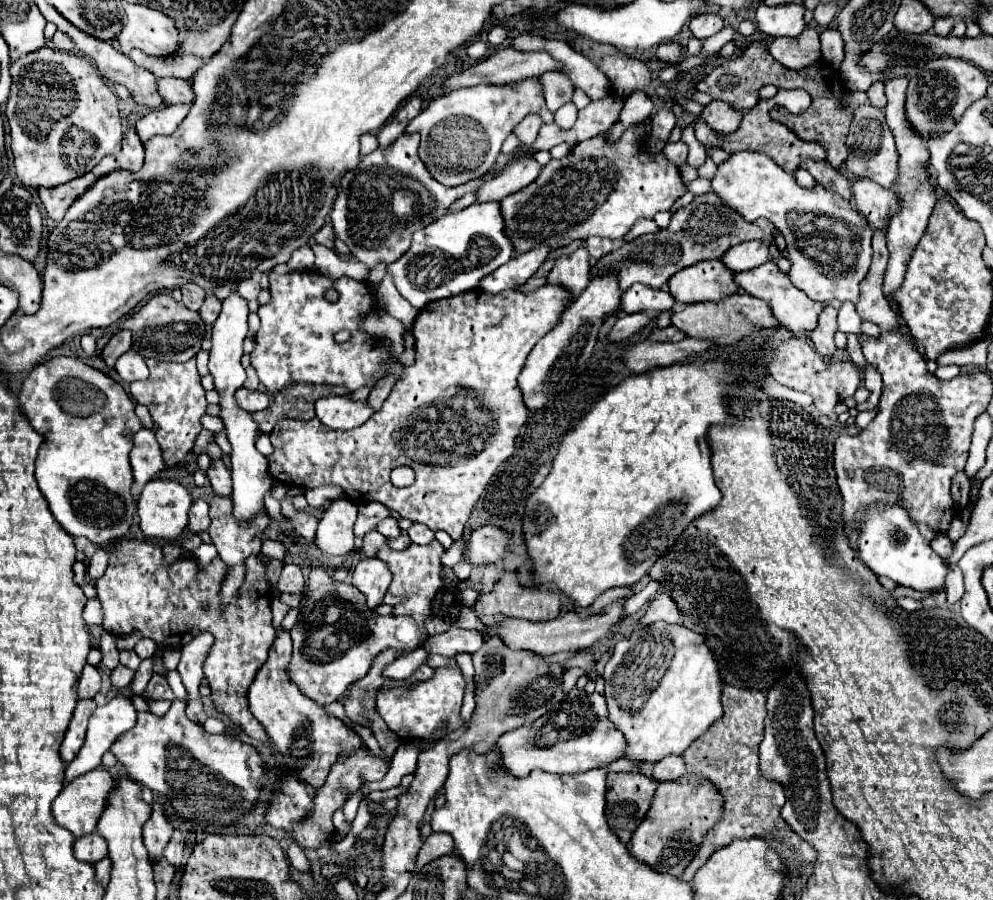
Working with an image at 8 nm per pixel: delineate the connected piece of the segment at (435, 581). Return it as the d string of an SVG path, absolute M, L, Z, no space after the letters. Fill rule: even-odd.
M431 541L427 545L415 545L411 543L407 549L403 551L393 551L387 547L379 547L377 549L377 557L381 561L385 561L393 573L393 581L389 585L389 593L397 595L397 597L407 597L403 603L399 603L395 607L395 615L409 615L415 619L415 623L419 627L423 627L423 619L429 615L431 611L431 603L433 597L443 589L443 581L441 581L441 555L443 555L443 547L439 545L439 541Z

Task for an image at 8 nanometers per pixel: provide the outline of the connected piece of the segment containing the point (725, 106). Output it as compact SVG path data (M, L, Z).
M711 101L703 109L701 119L707 121L719 133L731 133L739 127L739 123L743 119L743 111L737 111L735 107L731 107L729 103L723 103L723 101Z

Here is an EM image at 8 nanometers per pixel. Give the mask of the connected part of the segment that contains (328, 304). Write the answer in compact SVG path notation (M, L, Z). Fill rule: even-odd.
M291 271L285 275L269 273L269 291L271 301L267 305L261 305L257 309L257 315L261 319L261 329L257 333L257 345L251 353L251 365L257 371L259 381L269 391L279 391L293 383L323 383L323 385L343 385L351 391L363 387L363 383L371 381L371 373L381 365L385 359L385 349L377 347L377 337L359 331L361 319L375 307L375 297L371 295L369 287L365 283L359 283L349 277L331 279L329 275L317 273L317 271ZM329 289L335 289L339 293L337 301L327 301L325 293ZM341 329L351 331L351 339L347 343L337 343L333 335Z

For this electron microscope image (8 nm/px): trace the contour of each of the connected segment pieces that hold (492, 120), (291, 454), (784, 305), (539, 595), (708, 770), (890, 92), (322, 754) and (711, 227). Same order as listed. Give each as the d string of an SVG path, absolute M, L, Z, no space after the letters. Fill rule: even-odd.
M527 77L507 85L463 87L441 95L407 125L407 133L421 133L421 159L435 179L443 173L449 173L449 177L463 177L465 173L461 183L467 183L487 173L495 163L505 137L527 113L539 113L545 123L553 121L553 115L545 107L539 77Z
M551 283L535 291L507 289L497 295L475 289L451 299L427 303L427 307L419 311L411 329L415 339L415 363L403 369L403 379L395 383L381 409L375 411L367 423L351 431L331 431L323 427L317 417L309 421L279 419L271 431L271 443L275 447L269 457L271 477L283 485L305 489L325 483L339 485L357 505L377 501L387 505L387 509L399 517L423 523L433 531L443 529L453 537L453 541L461 539L473 505L497 467L511 457L515 437L527 421L529 411L517 383L525 359L535 343L559 323L563 311L571 303L573 299L567 299L567 291ZM455 395L469 395L469 411L445 405L445 399ZM401 465L415 471L415 483L405 489L393 487L389 479L389 473Z
M765 263L765 265L761 265L761 267L751 269L751 271L735 273L735 281L737 281L739 287L743 287L749 295L763 299L763 301L771 307L771 311L773 311L773 315L777 317L777 321L779 321L787 331L791 331L793 335L801 337L801 335L805 335L807 331L815 329L815 325L817 325L817 315L821 313L823 303L817 303L817 301L809 299L803 291L799 291L799 289L789 281L789 277L779 271L779 267L777 267L775 263Z
M505 571L501 573L501 581L495 583L495 591L479 597L479 601L475 603L475 611L483 615L503 613L505 617L549 621L559 617L561 601L559 591L521 587L517 583L517 573Z
M723 687L721 691L723 701L723 717L715 721L709 731L705 731L691 747L683 753L685 767L689 775L699 775L713 783L717 791L723 795L723 815L715 827L707 833L703 843L699 845L699 851L695 853L695 859L689 863L689 867L683 871L683 881L691 881L695 871L709 859L713 853L713 837L715 845L723 847L731 843L733 839L747 839L747 837L761 837L767 841L781 841L791 847L795 853L797 865L813 865L815 863L815 849L811 849L799 835L791 831L791 827L783 821L779 815L781 805L785 803L783 785L779 781L771 781L761 775L759 771L759 759L757 759L757 747L763 739L763 719L767 715L765 707L765 693L753 691L753 689L737 689L737 687Z
M891 79L885 85L885 95L887 95L887 107L885 107L885 117L887 125L895 137L897 151L899 151L899 177L895 181L895 193L899 199L899 211L889 219L887 225L887 247L889 247L889 265L885 271L885 283L883 291L885 297L891 301L889 295L893 295L899 289L899 283L903 283L907 261L913 255L913 249L917 247L921 235L925 233L927 219L933 211L933 205L937 201L935 195L935 183L929 171L929 151L923 143L923 137L911 129L907 117L905 117L905 91L907 91L909 79Z
M283 627L277 629L277 639L269 649L269 659L259 669L251 689L249 689L249 709L255 719L267 729L269 739L277 745L279 753L289 761L285 763L289 769L297 773L297 777L319 789L323 787L329 769L337 763L339 757L353 755L357 749L363 749L361 737L343 725L337 717L329 715L315 701L307 699L287 677L285 667L291 659L291 635Z
M709 191L705 195L697 195L687 207L677 209L671 215L671 223L667 229L661 229L653 235L643 235L631 243L623 243L619 249L603 255L591 269L591 275L617 273L621 291L627 291L633 283L663 289L677 271L705 259L721 259L725 251L749 239L773 241L773 231L775 227L771 221L761 219L747 223L737 211L731 211L731 207L721 207L719 195Z

